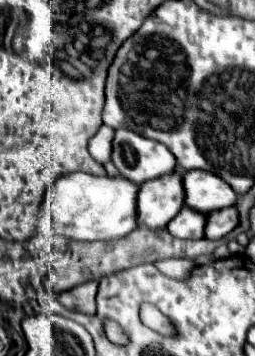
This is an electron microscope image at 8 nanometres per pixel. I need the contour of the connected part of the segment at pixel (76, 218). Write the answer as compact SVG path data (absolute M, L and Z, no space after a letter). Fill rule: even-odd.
M89 173L61 175L43 201L41 219L37 221L34 234L35 245L41 245L41 251L35 254L36 267L29 273L37 275L37 255L49 249L50 232L63 235L71 241L111 241L131 233L137 227L137 191L139 187L125 177L95 177ZM48 217L51 217L52 228L48 228Z

